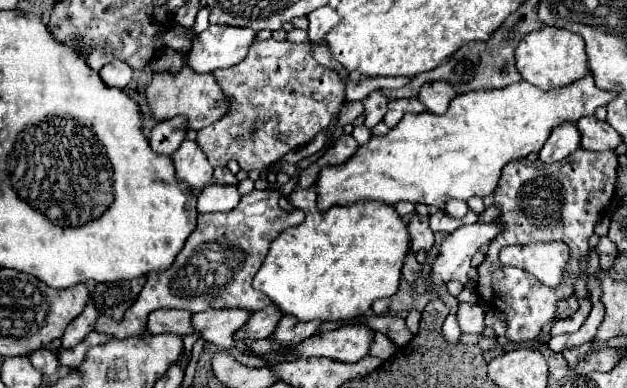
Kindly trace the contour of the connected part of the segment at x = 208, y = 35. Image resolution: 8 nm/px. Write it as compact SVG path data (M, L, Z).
M209 25L209 29L195 37L185 63L197 73L213 73L215 69L227 69L247 55L253 37L255 31L251 29Z

